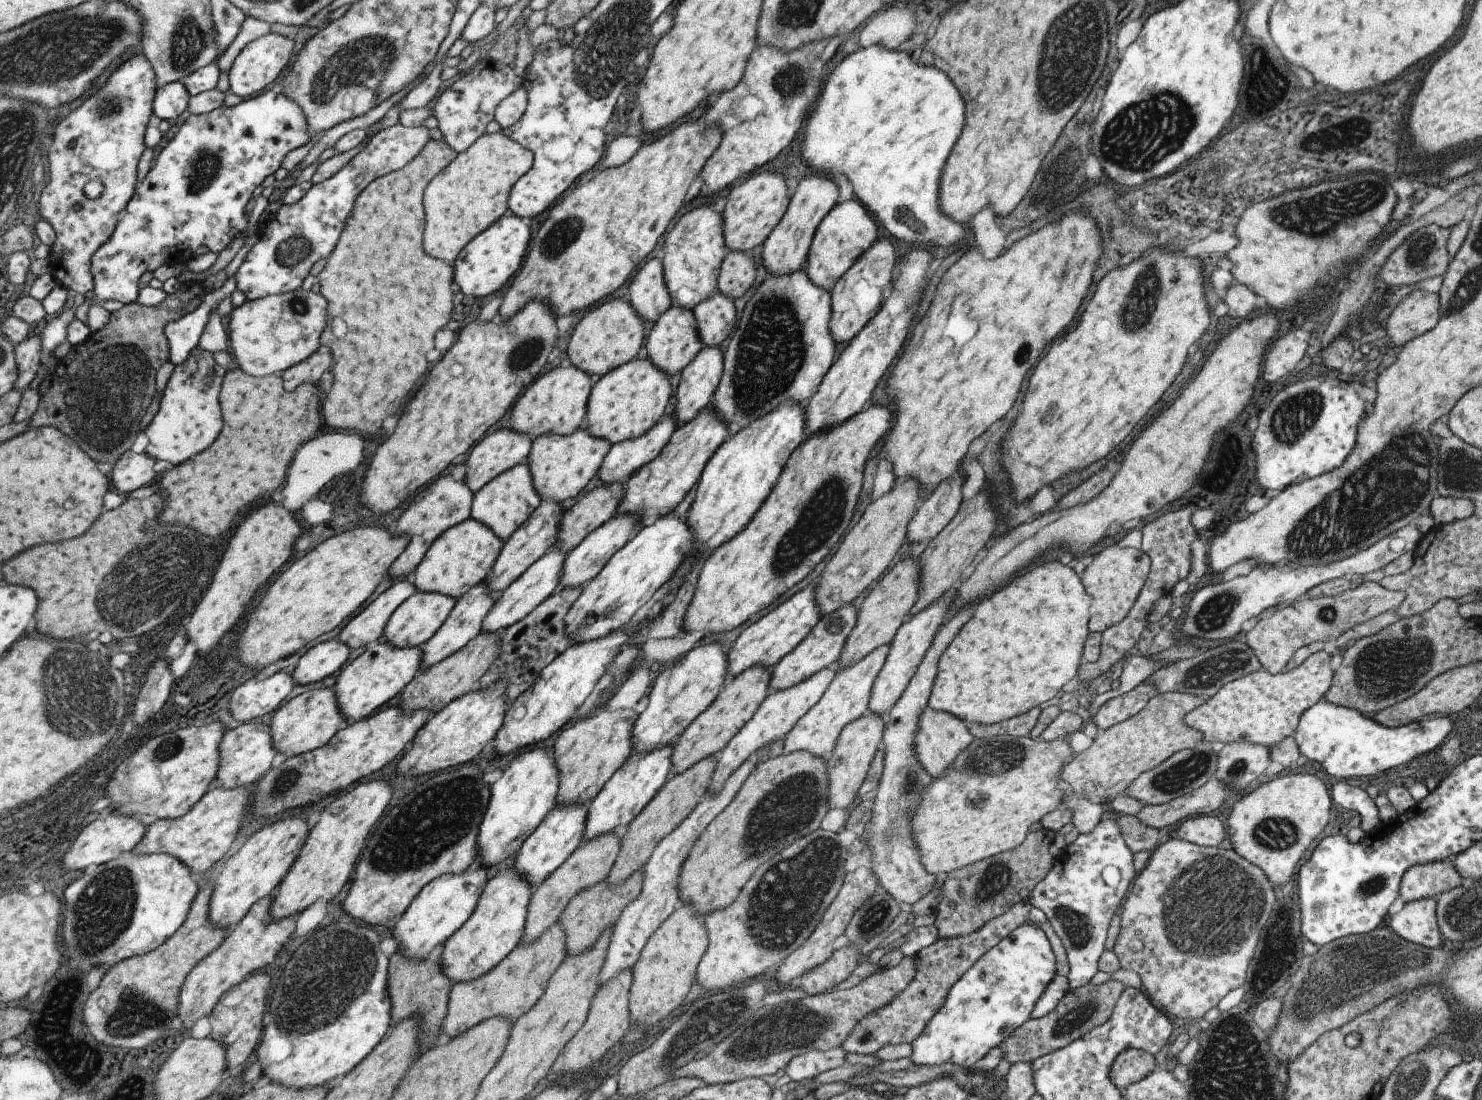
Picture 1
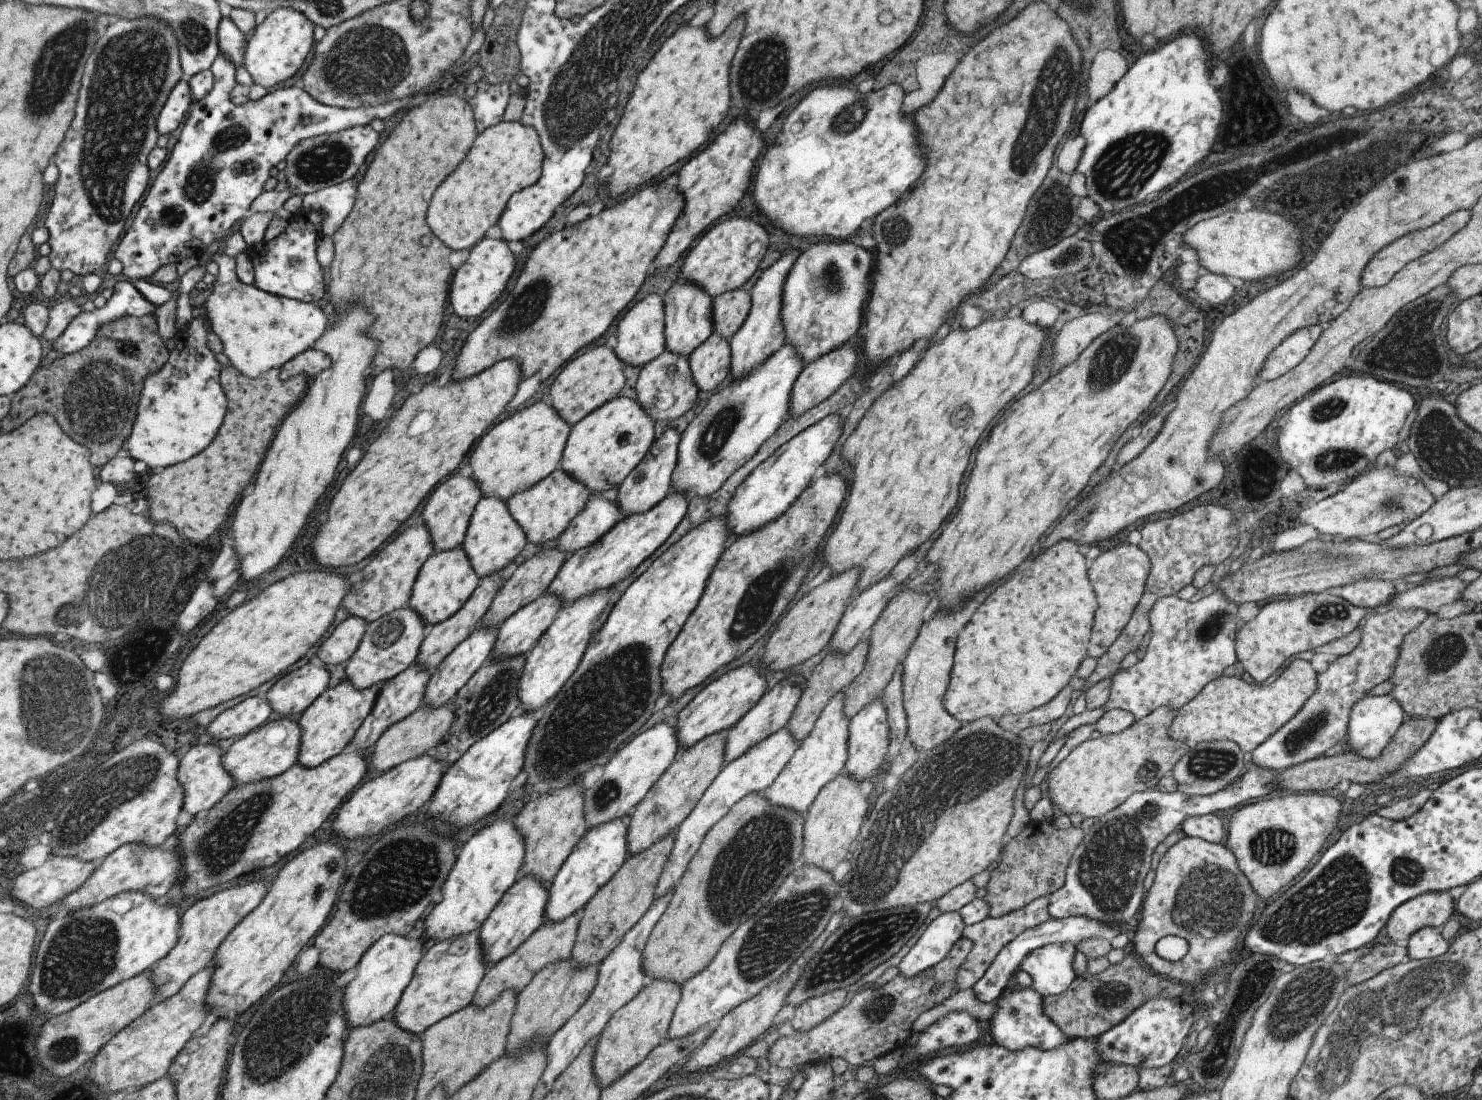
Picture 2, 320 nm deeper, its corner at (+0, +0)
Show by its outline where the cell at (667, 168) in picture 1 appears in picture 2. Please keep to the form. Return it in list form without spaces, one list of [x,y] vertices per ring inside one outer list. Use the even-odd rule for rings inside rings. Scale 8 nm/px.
[[[647,186],[629,200],[609,210],[601,210],[595,218],[587,218],[577,226],[567,226],[539,242],[525,261],[508,297],[466,337],[454,358],[451,380],[464,381],[505,359],[513,359],[518,364],[520,381],[533,374],[539,376],[539,382],[549,378],[579,348],[597,340],[619,316],[625,304],[633,300],[645,278],[647,266],[661,250],[683,206],[684,198],[675,192],[673,186]]]

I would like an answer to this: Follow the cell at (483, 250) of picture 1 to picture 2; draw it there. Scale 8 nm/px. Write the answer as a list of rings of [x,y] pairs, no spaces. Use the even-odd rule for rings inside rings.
[[[483,237],[471,248],[463,264],[453,271],[449,286],[449,306],[452,314],[461,318],[477,318],[505,288],[509,276],[513,274],[515,262],[508,244],[503,239]]]

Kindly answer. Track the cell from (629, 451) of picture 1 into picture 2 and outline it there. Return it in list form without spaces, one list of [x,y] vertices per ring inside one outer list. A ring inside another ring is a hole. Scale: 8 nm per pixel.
[[[591,492],[584,509],[572,518],[558,536],[556,549],[568,557],[596,543],[621,519],[622,514],[616,506],[616,499],[609,502],[601,498],[601,493]]]

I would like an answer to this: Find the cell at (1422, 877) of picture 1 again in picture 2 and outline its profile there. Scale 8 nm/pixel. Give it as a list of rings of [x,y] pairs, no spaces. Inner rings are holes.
[[[1447,891],[1417,895],[1393,909],[1384,924],[1385,934],[1391,942],[1404,944],[1415,931],[1423,927],[1437,930],[1443,926],[1453,910],[1453,900]]]

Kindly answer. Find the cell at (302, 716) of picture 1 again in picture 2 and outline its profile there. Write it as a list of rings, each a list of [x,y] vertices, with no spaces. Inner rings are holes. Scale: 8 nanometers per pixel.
[[[289,718],[269,721],[263,727],[235,741],[224,753],[224,766],[236,779],[237,785],[250,785],[270,779],[295,766],[300,757],[303,727]]]

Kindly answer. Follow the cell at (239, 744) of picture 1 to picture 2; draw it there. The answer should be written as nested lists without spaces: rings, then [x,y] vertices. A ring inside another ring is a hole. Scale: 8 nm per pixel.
[[[195,745],[184,750],[180,760],[179,780],[185,793],[183,810],[192,815],[213,808],[236,786],[236,779],[224,766],[224,754],[221,755],[221,750],[212,745]]]

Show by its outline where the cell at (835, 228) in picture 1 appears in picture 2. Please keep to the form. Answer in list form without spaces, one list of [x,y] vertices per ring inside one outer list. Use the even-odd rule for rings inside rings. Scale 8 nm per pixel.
[[[821,241],[799,254],[782,284],[780,322],[784,342],[796,347],[802,366],[845,344],[861,322],[863,302],[869,292],[871,254],[849,242]]]

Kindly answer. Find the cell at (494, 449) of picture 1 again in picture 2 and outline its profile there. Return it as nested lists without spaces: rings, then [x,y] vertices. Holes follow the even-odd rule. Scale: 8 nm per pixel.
[[[458,473],[451,476],[449,480],[441,482],[441,488],[437,486],[429,494],[429,498],[421,510],[421,518],[423,518],[423,526],[429,532],[433,554],[451,550],[461,544],[471,513],[480,498],[480,492],[470,476],[461,476]]]

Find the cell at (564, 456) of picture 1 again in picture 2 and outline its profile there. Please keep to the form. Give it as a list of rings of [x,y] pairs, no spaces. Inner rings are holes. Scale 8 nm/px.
[[[557,468],[530,489],[516,492],[504,503],[509,514],[522,528],[526,542],[543,544],[547,540],[557,538],[565,530],[572,518],[575,518],[577,513],[584,509],[589,496],[591,496],[591,492],[581,483],[576,483],[570,478],[570,475]]]

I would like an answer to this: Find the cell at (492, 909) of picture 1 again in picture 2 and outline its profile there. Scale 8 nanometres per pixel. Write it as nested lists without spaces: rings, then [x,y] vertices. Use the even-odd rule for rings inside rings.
[[[478,930],[435,943],[413,969],[412,977],[391,1012],[394,1025],[420,1036],[433,1023],[471,1004],[471,999],[486,968],[482,962]]]

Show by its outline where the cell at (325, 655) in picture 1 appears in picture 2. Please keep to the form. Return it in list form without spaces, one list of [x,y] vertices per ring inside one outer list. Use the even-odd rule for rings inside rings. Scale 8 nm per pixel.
[[[309,663],[279,679],[265,694],[281,718],[303,714],[327,688],[329,674],[323,666]]]

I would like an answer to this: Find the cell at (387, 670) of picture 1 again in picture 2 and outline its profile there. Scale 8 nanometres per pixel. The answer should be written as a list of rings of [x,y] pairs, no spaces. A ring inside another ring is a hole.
[[[342,681],[317,697],[300,720],[300,726],[303,727],[303,742],[297,763],[304,767],[316,767],[336,757],[371,712],[378,688],[379,686],[372,686],[369,689],[357,690],[351,683]]]

